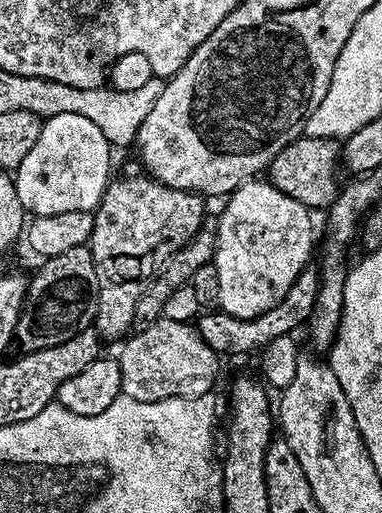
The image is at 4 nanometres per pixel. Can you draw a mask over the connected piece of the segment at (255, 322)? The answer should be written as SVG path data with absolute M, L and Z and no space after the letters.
M307 268L297 277L297 283L289 289L287 296L283 296L283 300L275 304L275 308L254 318L236 318L224 312L205 312L196 319L195 325L205 343L219 356L225 356L228 350L233 354L249 354L252 350L257 352L268 346L271 340L284 334L293 334L300 326L302 329L308 323L309 317L313 314L320 287L318 271Z

